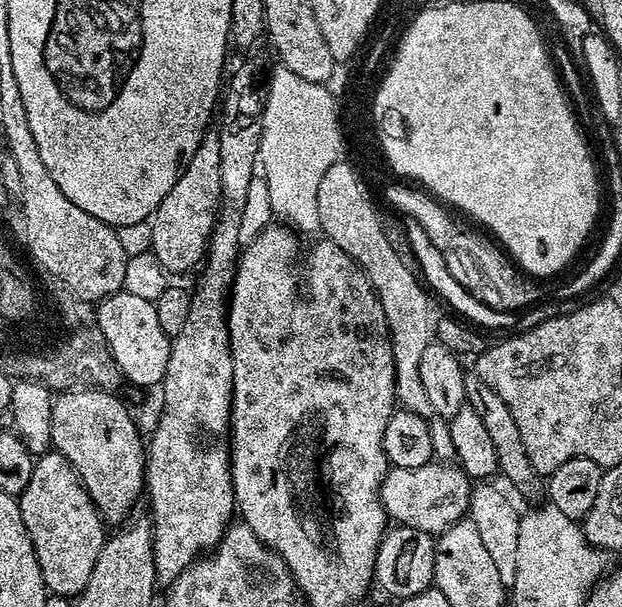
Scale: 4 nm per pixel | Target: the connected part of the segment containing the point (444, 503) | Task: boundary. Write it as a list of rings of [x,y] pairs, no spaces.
[[[431,462],[419,468],[391,467],[382,479],[382,505],[395,525],[441,534],[470,511],[472,481],[461,468]]]

